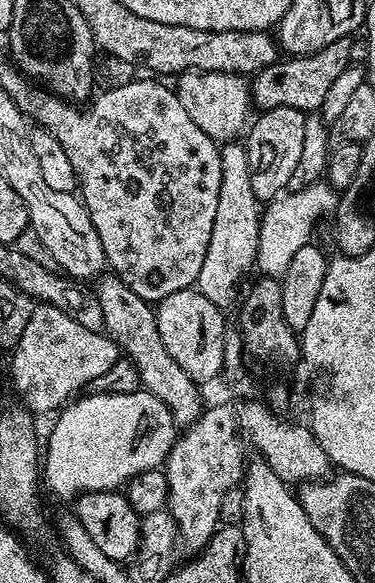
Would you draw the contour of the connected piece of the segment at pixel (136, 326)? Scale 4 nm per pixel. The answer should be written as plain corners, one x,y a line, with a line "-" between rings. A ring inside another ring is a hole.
113,273
103,274
97,283
96,294
104,313
105,334
118,344
123,356
133,361
139,371
141,386
164,401
175,424
182,429
189,427
202,416
204,410
202,395
198,392
201,390
199,384
188,377
188,373
184,373
176,361
172,361
172,353
164,349
154,316
155,308
145,299
136,297
136,293
132,293
132,289
128,289
128,285
124,285
124,281
120,281

